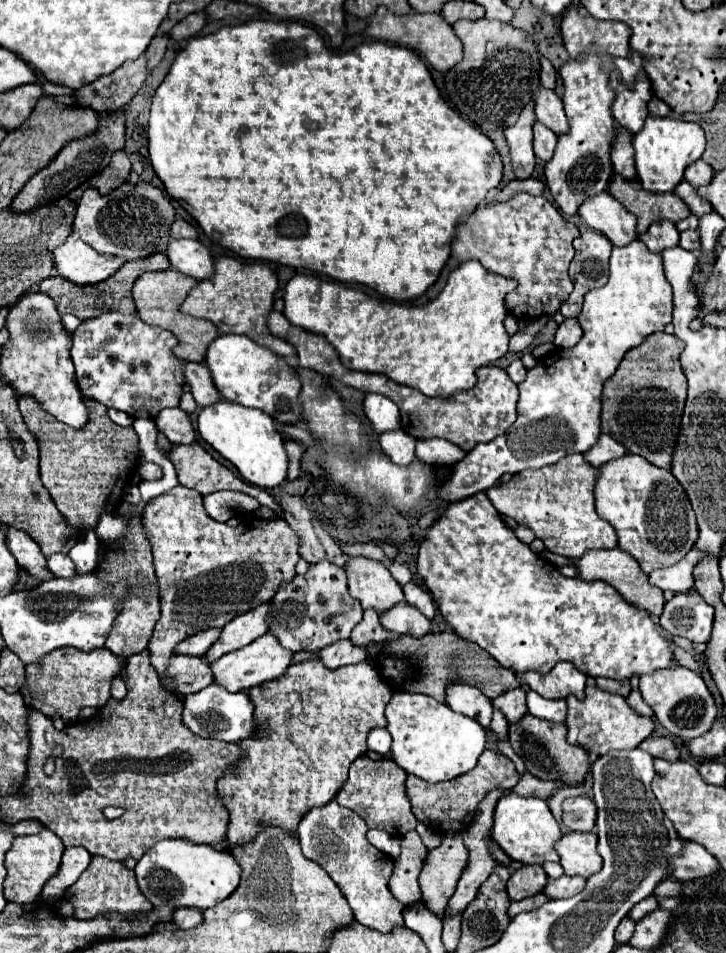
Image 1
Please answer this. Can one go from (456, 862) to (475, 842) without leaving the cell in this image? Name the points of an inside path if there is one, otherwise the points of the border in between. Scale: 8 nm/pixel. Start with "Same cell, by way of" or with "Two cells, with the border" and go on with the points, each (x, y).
Two cells, with the border (447, 909), (448, 902), (456, 891), (458, 880), (460, 880), (460, 876), (468, 865), (469, 852), (464, 844), (462, 834)

